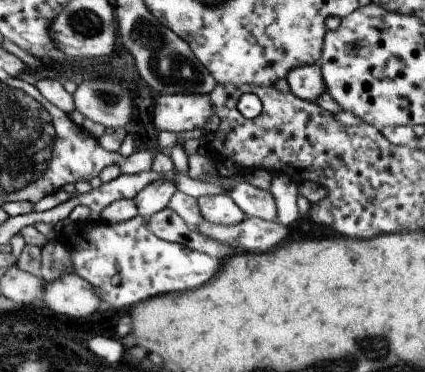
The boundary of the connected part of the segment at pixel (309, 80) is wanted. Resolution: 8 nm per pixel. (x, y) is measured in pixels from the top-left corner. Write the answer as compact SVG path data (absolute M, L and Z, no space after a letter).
M318 64L311 66L297 66L286 76L290 91L297 98L316 103L317 98L327 92L321 68Z

